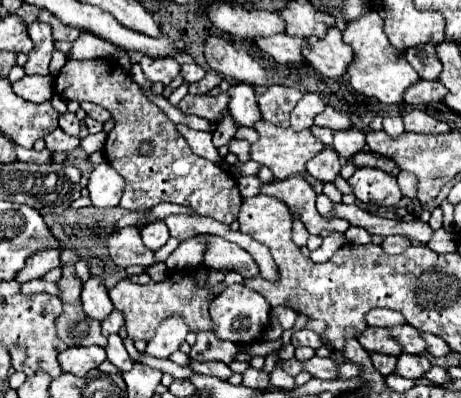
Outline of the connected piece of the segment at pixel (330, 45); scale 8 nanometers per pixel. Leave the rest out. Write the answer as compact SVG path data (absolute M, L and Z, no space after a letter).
M331 26L325 38L311 36L307 40L309 46L303 48L303 58L327 78L339 78L345 74L347 66L353 60L353 50L343 42L343 32Z

